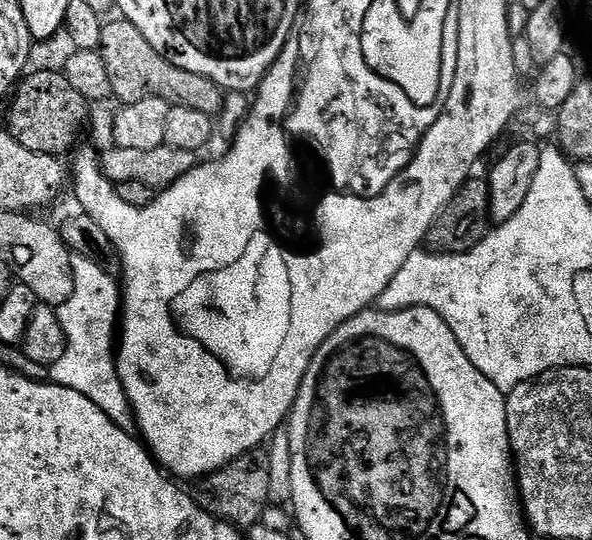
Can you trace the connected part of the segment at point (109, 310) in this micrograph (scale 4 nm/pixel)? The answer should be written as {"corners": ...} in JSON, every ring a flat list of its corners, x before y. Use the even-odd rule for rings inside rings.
{"corners":[[73,254,75,288,71,292,71,300,56,307,59,324,63,324,63,332,67,336,67,352,63,352,63,357,55,360,55,364,49,367,49,377,55,386,71,388,87,396,87,400,91,400,91,404,95,404,95,408,102,410,105,415,111,416,111,420,119,424,123,432,136,435,137,418,119,380,115,353,123,294,119,289,118,279,116,282,109,274,112,273,106,267]]}

